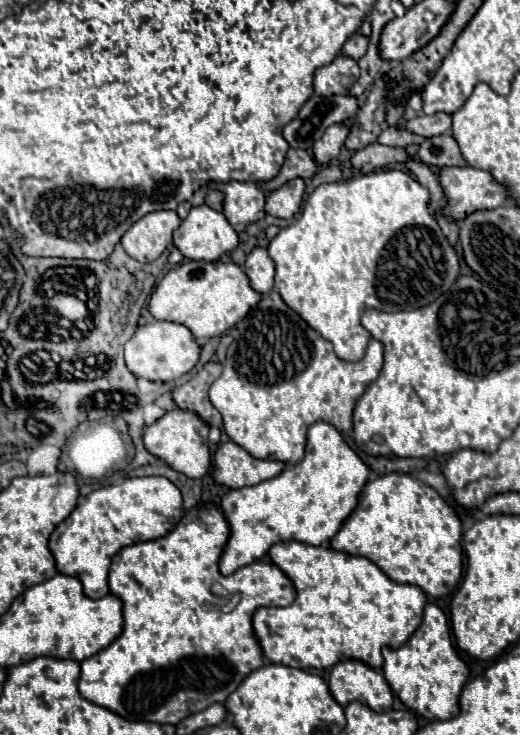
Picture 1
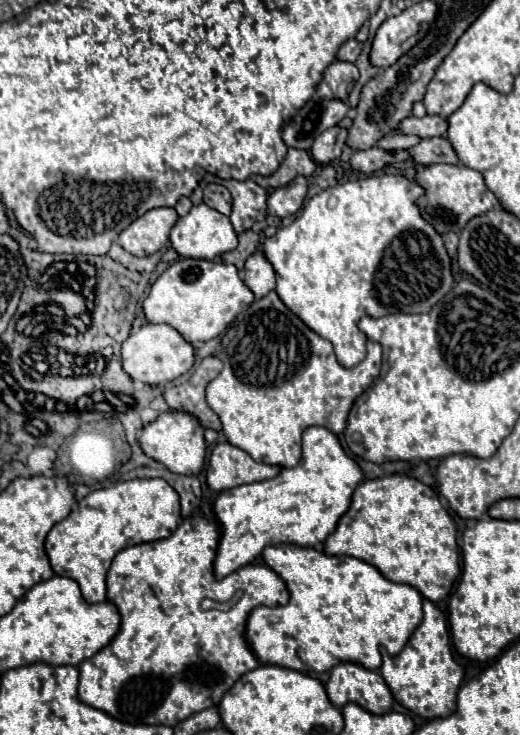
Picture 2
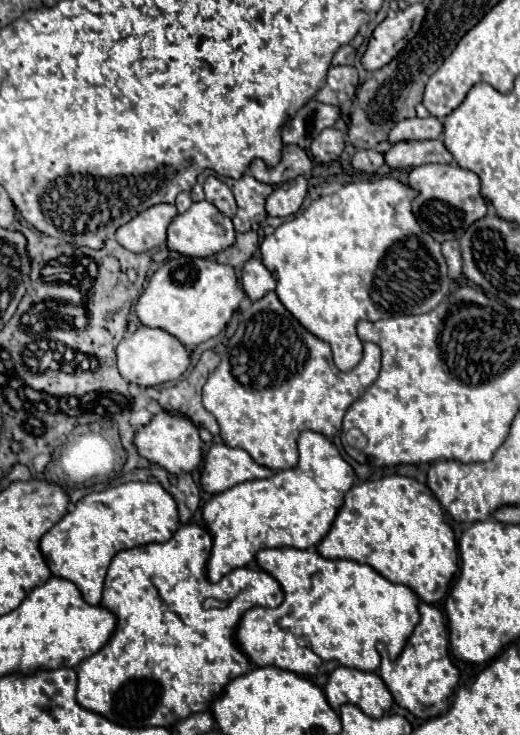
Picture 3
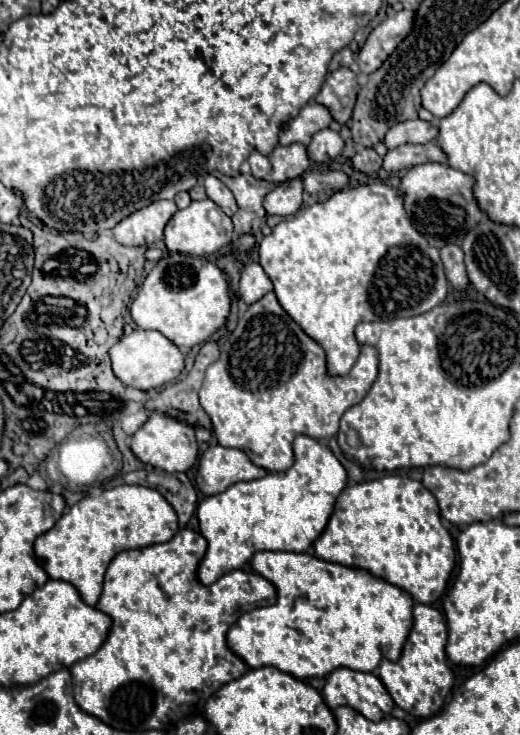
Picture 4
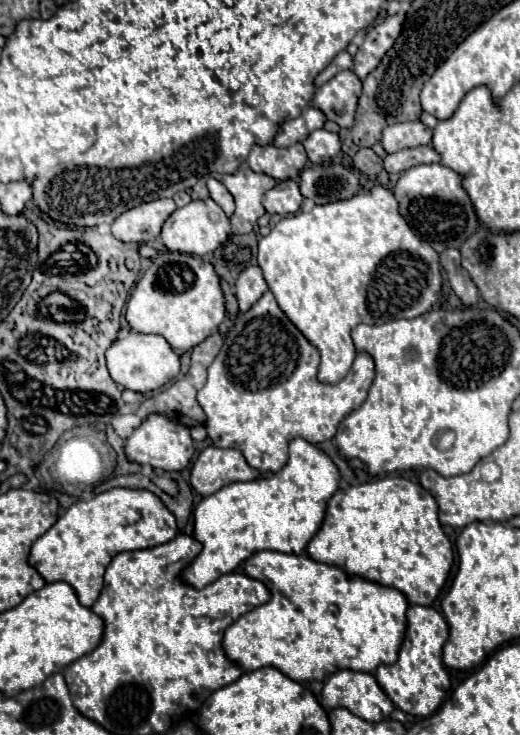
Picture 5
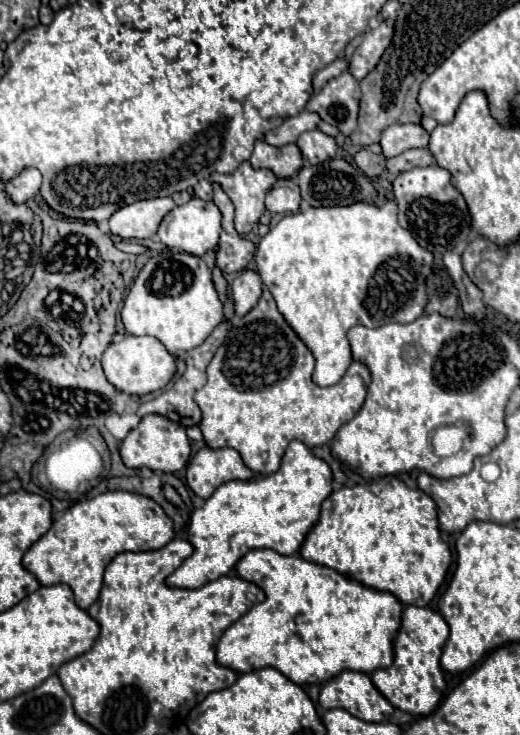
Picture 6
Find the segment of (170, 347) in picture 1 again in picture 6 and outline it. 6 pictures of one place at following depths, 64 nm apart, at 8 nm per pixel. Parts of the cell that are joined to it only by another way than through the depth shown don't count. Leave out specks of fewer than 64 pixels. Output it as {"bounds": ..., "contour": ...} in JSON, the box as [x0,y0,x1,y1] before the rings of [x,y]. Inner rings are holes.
{"bounds":[102,334,176,396],"contour":[[[126,334],[122,342],[112,342],[102,356],[102,366],[104,366],[106,378],[120,392],[126,392],[132,396],[144,396],[144,394],[156,392],[164,388],[176,374],[176,358],[154,336]]]}

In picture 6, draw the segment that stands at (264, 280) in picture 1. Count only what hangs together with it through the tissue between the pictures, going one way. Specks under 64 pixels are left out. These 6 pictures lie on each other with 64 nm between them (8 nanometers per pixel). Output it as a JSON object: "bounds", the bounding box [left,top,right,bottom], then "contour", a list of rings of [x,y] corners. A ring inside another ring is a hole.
{"bounds":[232,270,262,316],"contour":[[[242,270],[232,282],[232,302],[238,316],[248,314],[262,296],[262,280],[256,270]]]}

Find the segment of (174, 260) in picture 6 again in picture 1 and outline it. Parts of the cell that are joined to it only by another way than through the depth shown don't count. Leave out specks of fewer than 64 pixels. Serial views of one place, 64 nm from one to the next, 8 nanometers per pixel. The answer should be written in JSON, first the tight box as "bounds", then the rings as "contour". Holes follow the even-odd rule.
{"bounds":[150,260,262,340],"contour":[[[184,260],[180,266],[170,270],[156,286],[150,298],[150,312],[156,320],[170,320],[188,326],[194,338],[202,340],[228,332],[260,302],[260,298],[262,296],[250,286],[246,272],[238,264],[230,260]]]}

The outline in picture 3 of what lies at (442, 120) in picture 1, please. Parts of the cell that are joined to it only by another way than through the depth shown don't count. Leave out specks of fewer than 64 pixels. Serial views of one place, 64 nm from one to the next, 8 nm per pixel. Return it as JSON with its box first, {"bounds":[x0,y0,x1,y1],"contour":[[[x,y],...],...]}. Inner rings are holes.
{"bounds":[390,118,444,142],"contour":[[[408,118],[398,122],[392,130],[390,130],[390,142],[402,142],[402,140],[434,140],[440,138],[444,132],[444,124],[434,118]]]}

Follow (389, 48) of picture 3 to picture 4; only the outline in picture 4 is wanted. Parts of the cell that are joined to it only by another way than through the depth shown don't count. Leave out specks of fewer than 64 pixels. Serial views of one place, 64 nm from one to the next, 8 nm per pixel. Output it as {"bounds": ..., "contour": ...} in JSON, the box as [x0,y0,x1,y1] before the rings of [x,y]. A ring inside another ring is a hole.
{"bounds":[356,10,416,74],"contour":[[[400,10],[394,16],[382,20],[368,36],[366,44],[362,46],[356,62],[364,74],[376,72],[380,64],[398,48],[400,40],[412,32],[412,20],[416,18],[416,10]]]}

